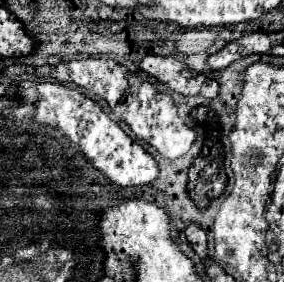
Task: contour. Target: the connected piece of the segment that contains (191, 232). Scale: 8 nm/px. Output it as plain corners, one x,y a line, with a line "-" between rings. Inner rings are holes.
189,224
185,230
185,236
187,236
187,242
191,244
191,248
201,256
201,260
207,262
209,256
207,256
207,234
205,234
205,230
197,224

